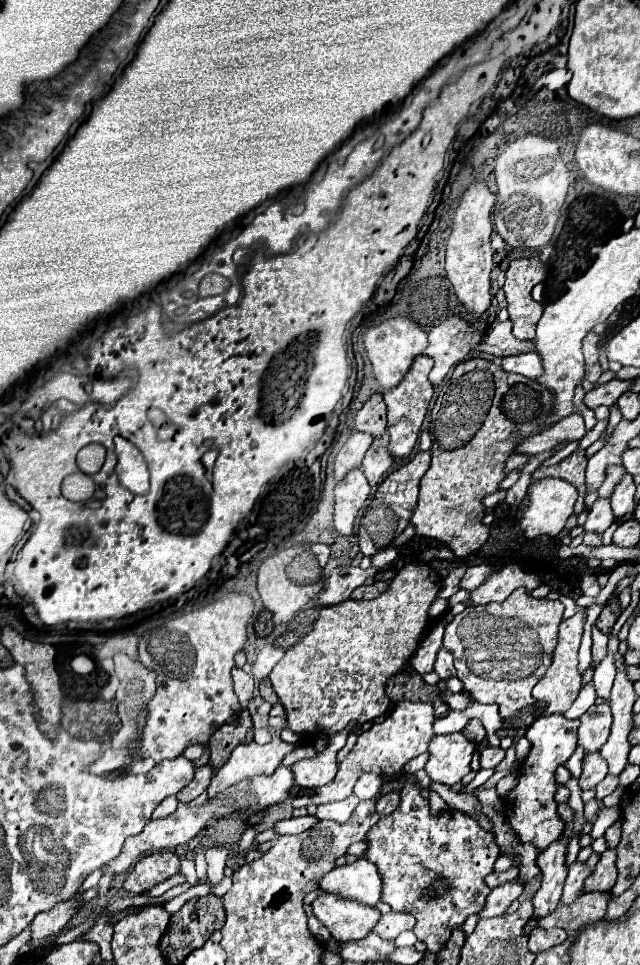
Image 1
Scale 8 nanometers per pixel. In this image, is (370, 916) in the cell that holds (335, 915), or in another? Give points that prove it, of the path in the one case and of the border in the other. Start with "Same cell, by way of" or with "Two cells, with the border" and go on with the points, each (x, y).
Same cell, by way of (352, 911)

